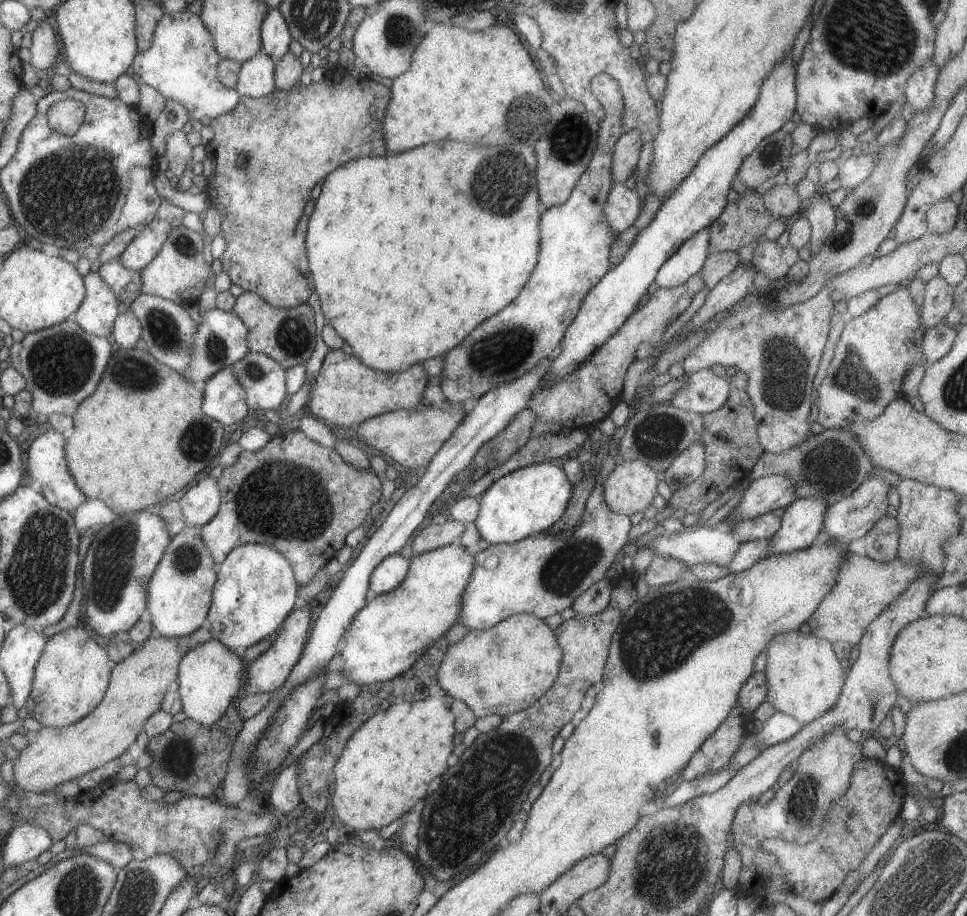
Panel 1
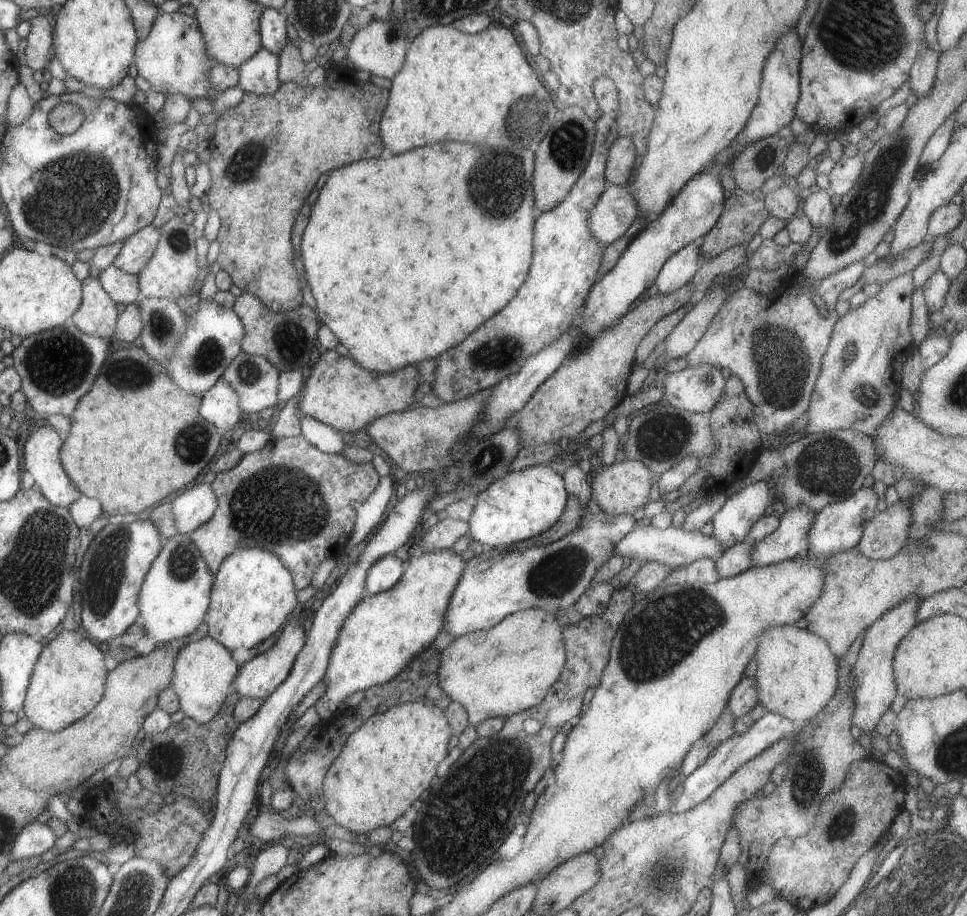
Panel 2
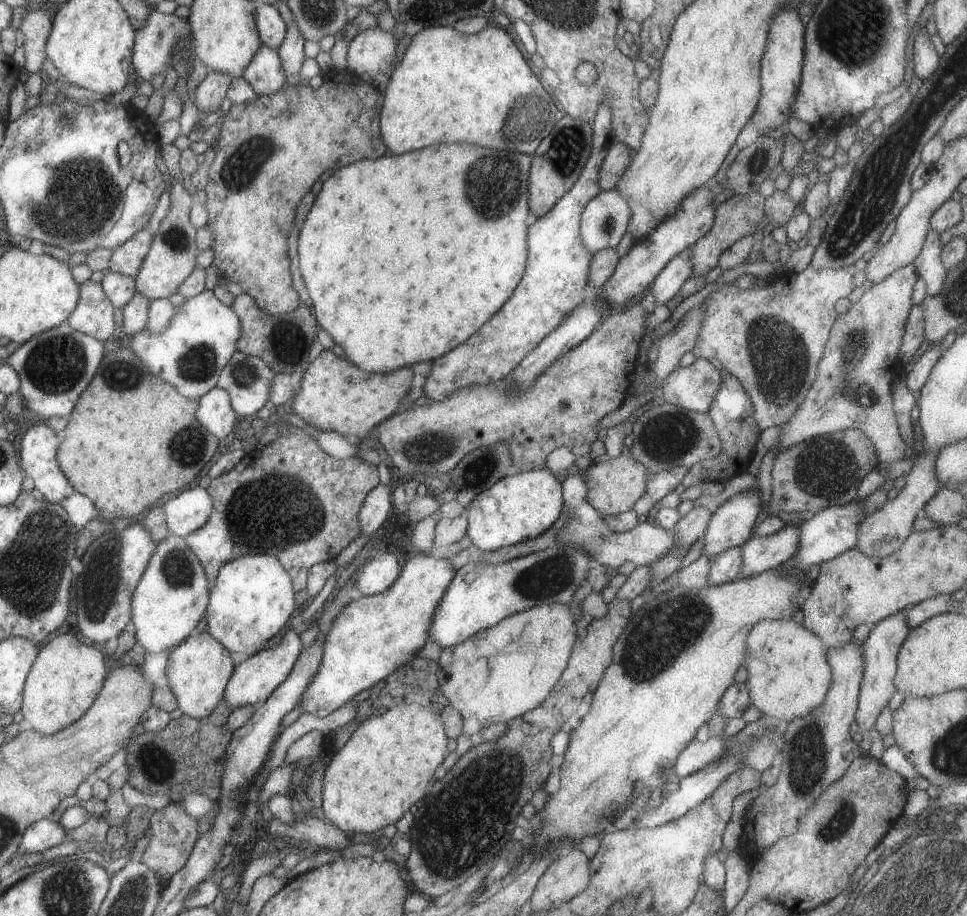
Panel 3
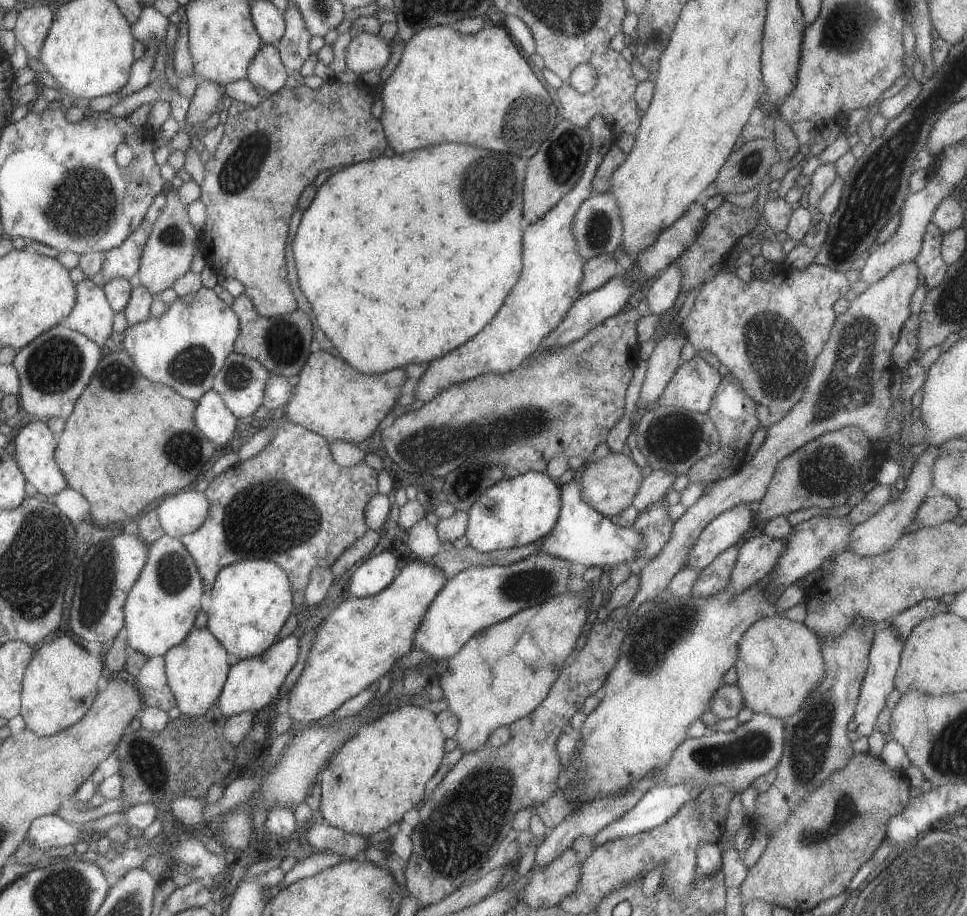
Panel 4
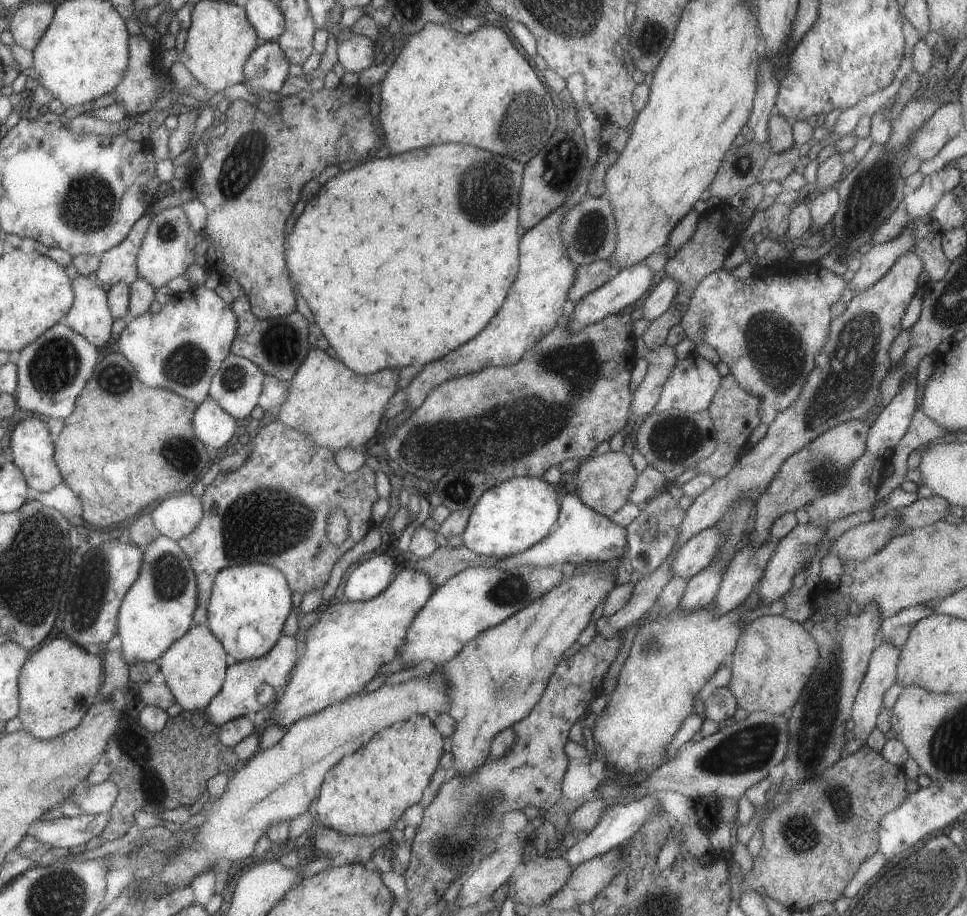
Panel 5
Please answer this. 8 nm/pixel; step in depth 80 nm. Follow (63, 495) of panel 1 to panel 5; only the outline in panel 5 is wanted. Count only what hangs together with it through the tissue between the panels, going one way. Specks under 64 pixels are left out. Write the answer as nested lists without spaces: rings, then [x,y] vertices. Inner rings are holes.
[[[27,418],[16,425],[9,441],[6,451],[8,457],[23,473],[29,489],[37,493],[47,493],[59,484],[61,475],[54,461],[54,438],[49,434],[46,423],[36,418]]]

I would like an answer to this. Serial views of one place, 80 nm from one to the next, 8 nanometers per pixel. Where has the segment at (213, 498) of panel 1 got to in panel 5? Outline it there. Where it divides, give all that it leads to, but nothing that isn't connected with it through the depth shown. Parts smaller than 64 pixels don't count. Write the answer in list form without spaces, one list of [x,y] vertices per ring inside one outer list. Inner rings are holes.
[[[189,491],[163,499],[150,513],[152,523],[161,535],[178,541],[200,521],[201,501]]]

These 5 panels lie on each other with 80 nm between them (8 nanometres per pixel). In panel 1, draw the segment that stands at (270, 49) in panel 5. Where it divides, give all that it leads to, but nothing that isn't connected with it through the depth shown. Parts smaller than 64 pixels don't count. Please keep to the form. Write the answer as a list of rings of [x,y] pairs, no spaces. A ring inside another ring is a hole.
[[[262,54],[253,56],[240,64],[237,83],[233,87],[239,95],[247,97],[263,97],[275,90],[274,61]]]

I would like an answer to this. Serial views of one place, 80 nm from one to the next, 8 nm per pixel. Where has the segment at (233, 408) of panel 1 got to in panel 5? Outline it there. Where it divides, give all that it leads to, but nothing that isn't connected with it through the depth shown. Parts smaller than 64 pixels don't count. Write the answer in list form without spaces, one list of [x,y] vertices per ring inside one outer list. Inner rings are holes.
[[[211,397],[196,405],[192,414],[194,433],[211,452],[235,436],[236,423]]]

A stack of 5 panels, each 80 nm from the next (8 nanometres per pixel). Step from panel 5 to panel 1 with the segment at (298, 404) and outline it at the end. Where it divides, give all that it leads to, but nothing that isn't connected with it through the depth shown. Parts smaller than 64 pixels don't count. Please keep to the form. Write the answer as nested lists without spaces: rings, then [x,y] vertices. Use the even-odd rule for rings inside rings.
[[[340,349],[330,350],[309,390],[308,408],[316,419],[338,427],[359,425],[367,418],[384,413],[415,409],[421,402],[427,380],[421,363],[413,364],[401,373],[385,373],[367,368],[354,355],[344,354]]]

